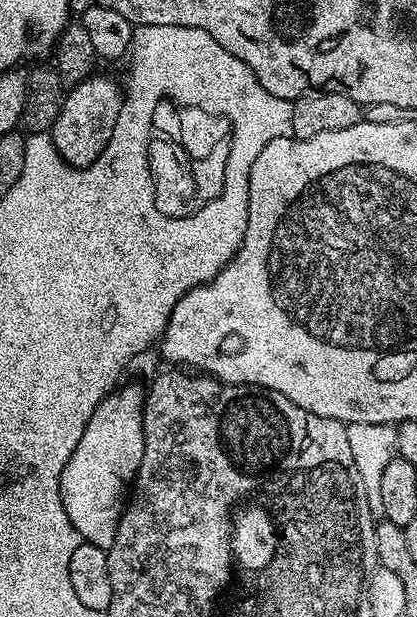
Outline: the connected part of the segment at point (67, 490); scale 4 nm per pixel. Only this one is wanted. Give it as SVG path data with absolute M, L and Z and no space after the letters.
M119 384L98 404L72 459L60 475L60 495L72 527L87 545L109 551L116 539L122 511L128 501L128 490L138 475L144 459L144 389L138 385Z

